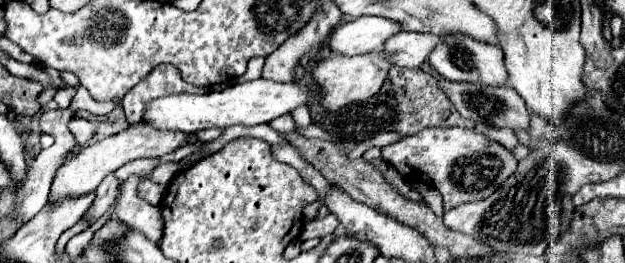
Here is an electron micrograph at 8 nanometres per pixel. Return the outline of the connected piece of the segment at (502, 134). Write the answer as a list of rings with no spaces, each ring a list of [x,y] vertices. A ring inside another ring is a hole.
[[[484,126],[484,128],[482,128],[482,132],[484,132],[488,138],[492,138],[492,140],[496,140],[496,142],[502,142],[502,144],[504,144],[508,150],[516,148],[516,144],[518,144],[518,140],[516,140],[514,132],[512,132],[512,130],[508,130],[508,128]]]

